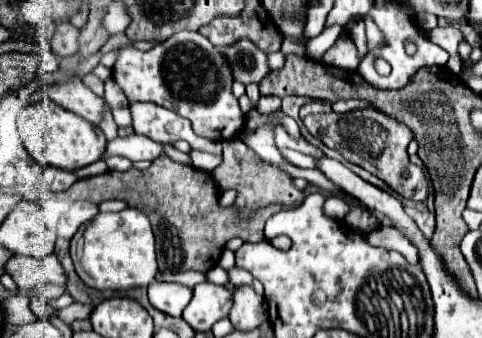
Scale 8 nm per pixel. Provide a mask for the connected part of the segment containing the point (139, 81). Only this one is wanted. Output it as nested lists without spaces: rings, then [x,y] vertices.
[[[180,31],[150,51],[138,51],[132,45],[116,47],[112,79],[124,91],[128,103],[150,101],[172,109],[192,121],[196,135],[224,141],[232,139],[244,127],[244,115],[232,95],[232,75],[220,51],[196,31]]]

